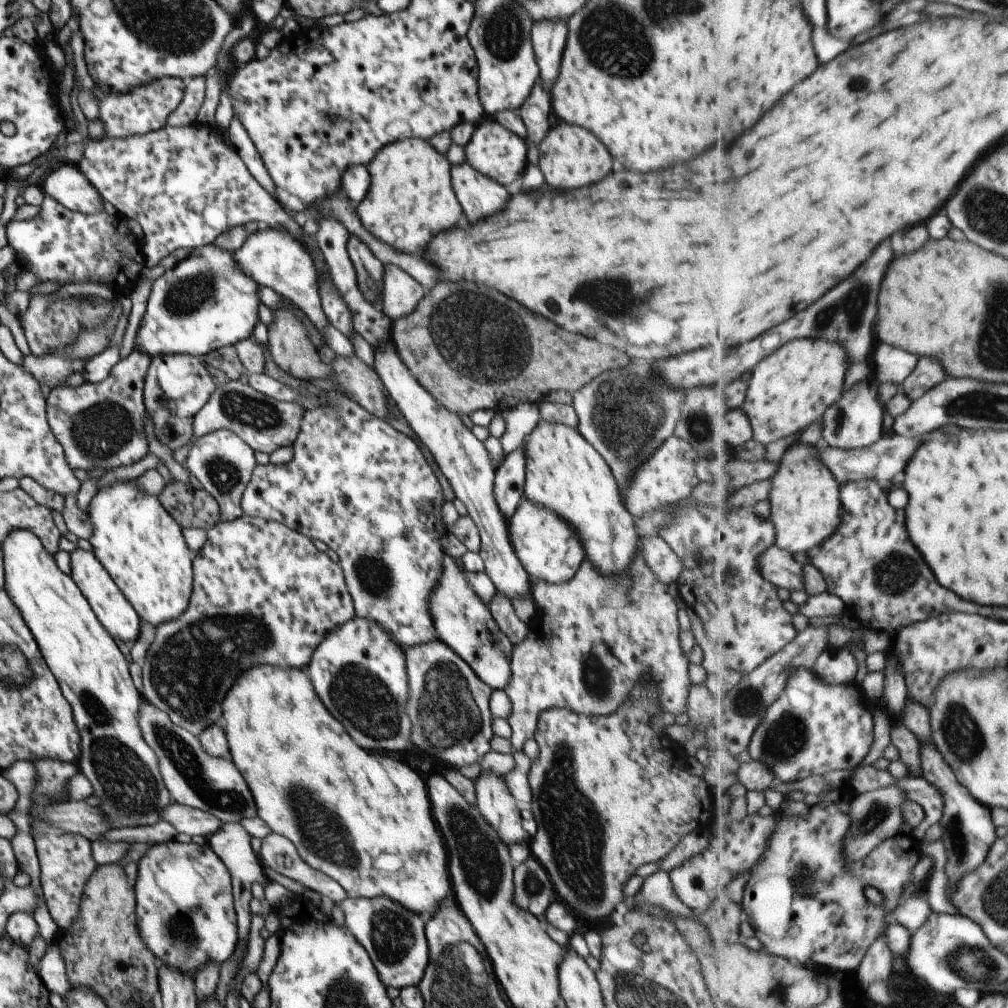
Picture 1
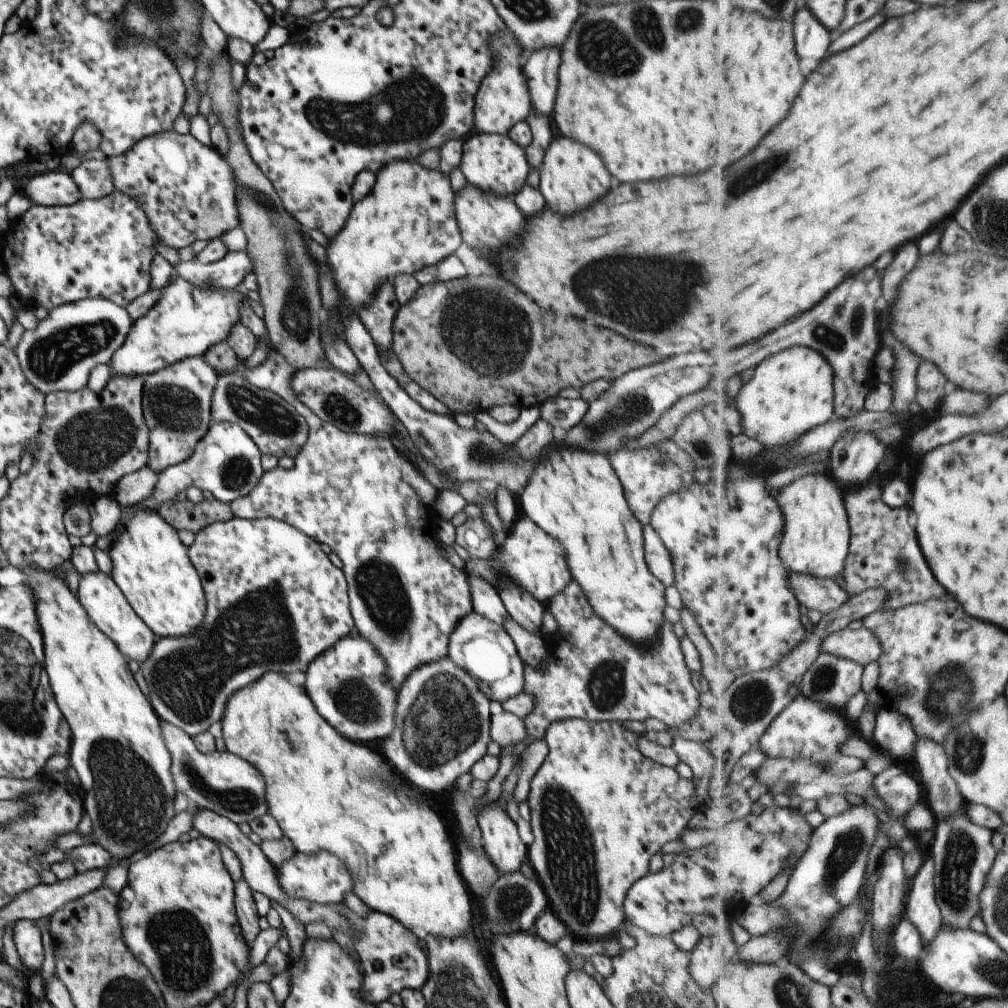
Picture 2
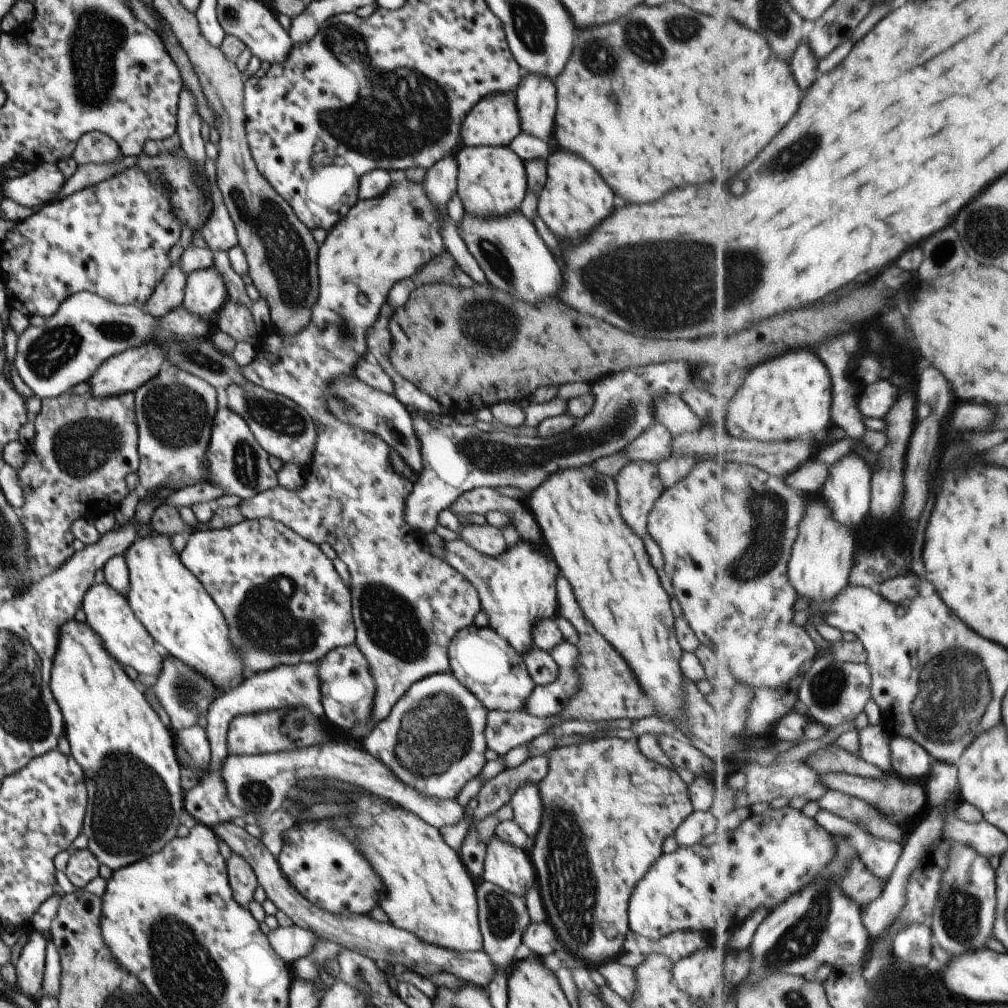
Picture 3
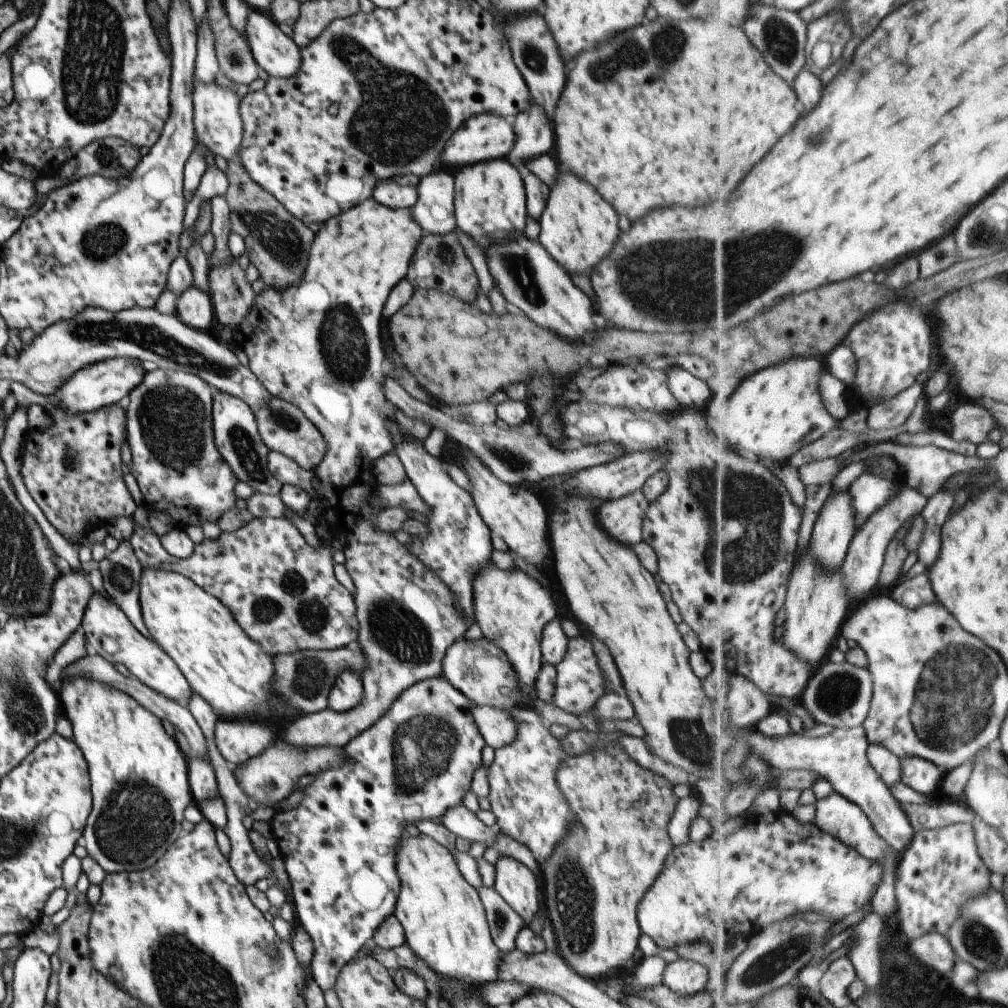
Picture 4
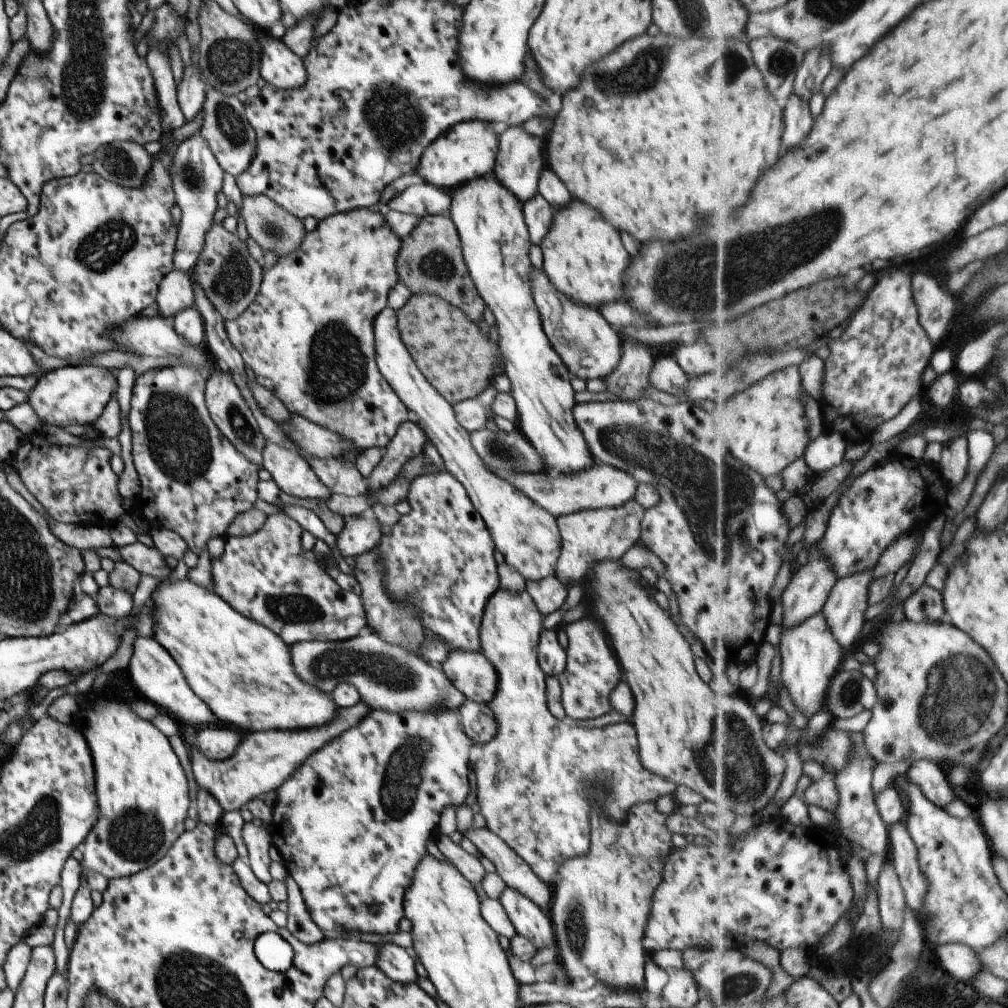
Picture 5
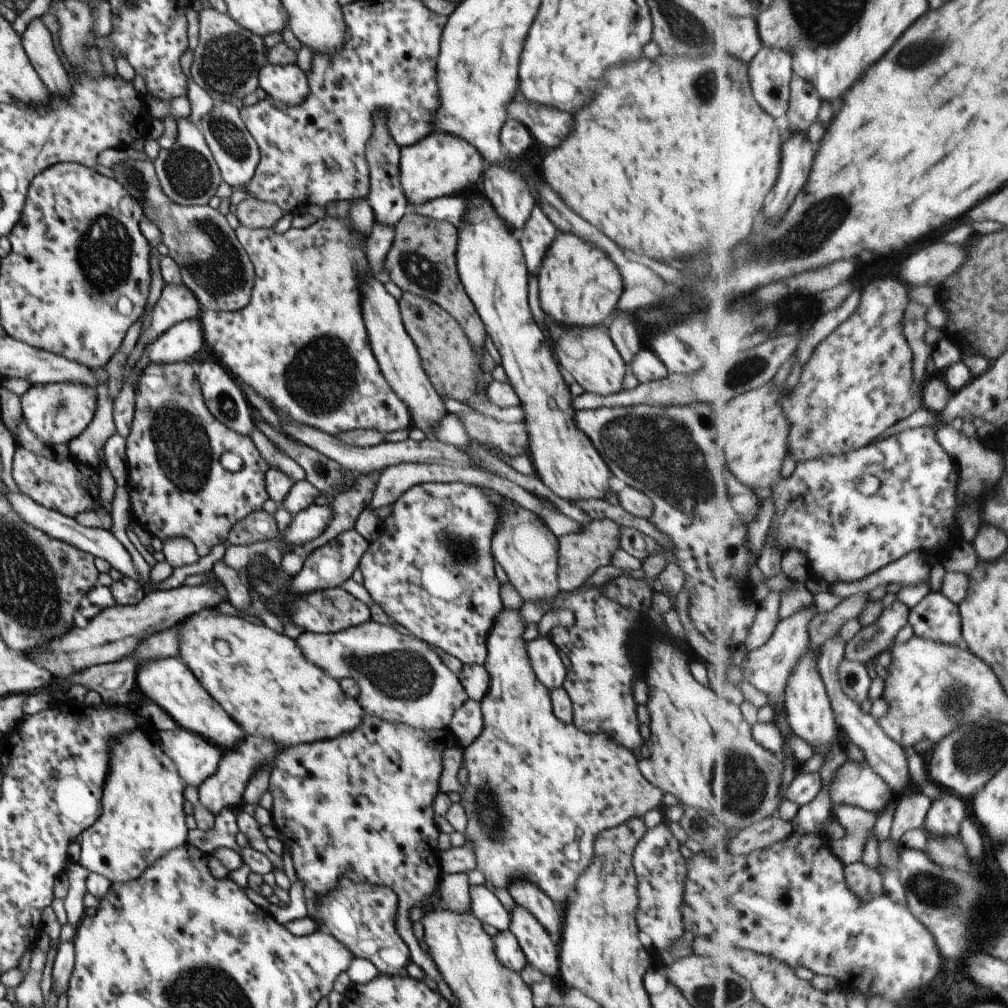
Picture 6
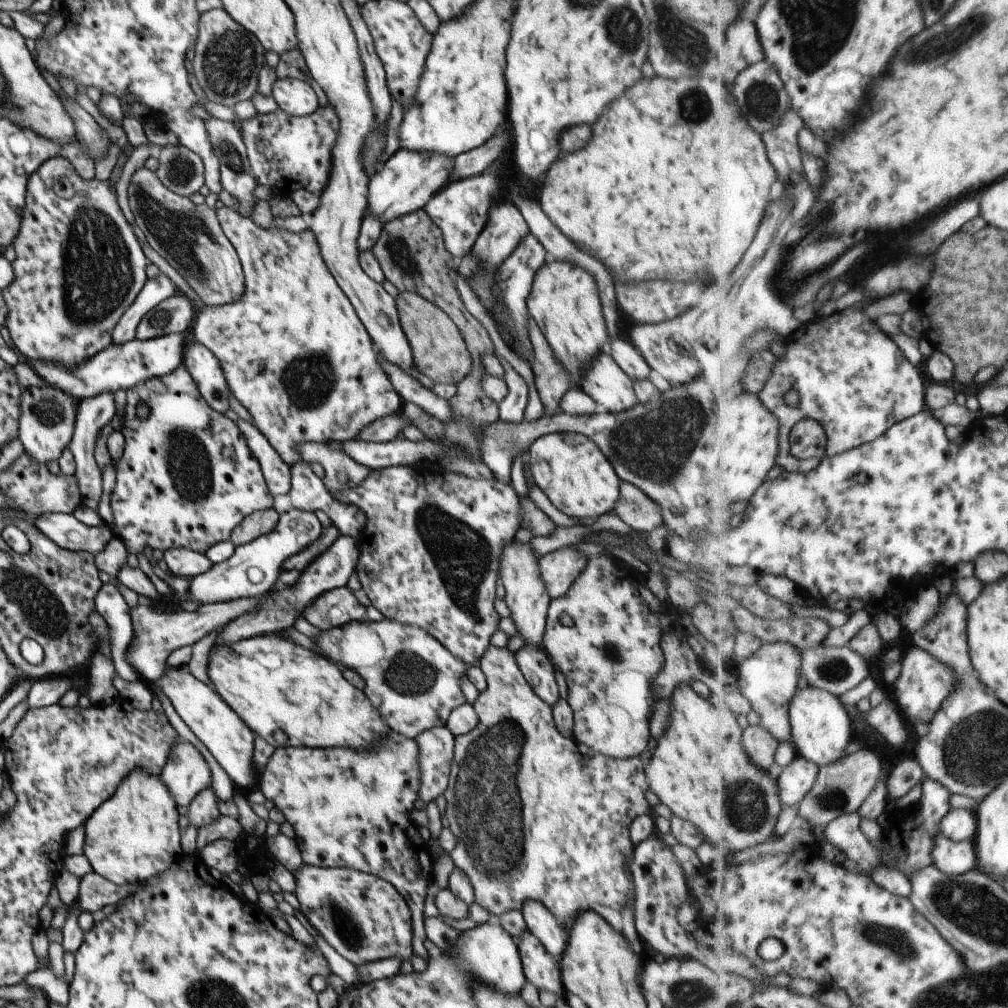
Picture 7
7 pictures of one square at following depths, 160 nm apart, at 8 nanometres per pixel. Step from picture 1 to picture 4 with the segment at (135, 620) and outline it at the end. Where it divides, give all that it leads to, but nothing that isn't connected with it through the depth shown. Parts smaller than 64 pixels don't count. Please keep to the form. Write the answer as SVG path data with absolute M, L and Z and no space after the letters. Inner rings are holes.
M92 591L90 599L83 609L80 625L84 630L85 643L90 653L101 655L112 665L122 663L129 670L131 676L135 677L141 684L152 688L169 700L186 698L188 701L190 686L173 660L155 642L144 638L109 597ZM103 636L109 636L117 642L118 648L115 654L107 654L103 651L103 646L101 646Z

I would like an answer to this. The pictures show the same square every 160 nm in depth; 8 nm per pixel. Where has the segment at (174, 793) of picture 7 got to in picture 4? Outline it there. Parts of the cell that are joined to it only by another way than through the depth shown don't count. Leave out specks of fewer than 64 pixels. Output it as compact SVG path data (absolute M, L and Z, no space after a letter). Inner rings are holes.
M217 720L214 724L214 736L219 754L231 766L241 764L265 750L278 739L271 726L257 720Z

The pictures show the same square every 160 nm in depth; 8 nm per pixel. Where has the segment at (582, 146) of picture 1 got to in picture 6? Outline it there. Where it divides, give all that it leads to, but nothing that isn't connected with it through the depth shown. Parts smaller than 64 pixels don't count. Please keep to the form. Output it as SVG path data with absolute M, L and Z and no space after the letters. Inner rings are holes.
M559 232L549 244L539 266L539 304L561 327L599 326L611 314L621 296L621 276L615 264L599 248L567 232Z

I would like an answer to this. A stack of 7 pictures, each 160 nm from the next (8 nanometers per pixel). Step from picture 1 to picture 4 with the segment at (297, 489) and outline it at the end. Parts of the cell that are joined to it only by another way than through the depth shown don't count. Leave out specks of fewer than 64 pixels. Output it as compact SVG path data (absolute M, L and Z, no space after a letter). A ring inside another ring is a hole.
M369 197L363 202L353 206L353 208L348 208L321 224L321 228L314 234L313 240L311 241L307 264L300 281L288 289L272 289L271 287L266 287L265 291L263 291L260 296L254 298L254 303L249 309L249 312L245 315L245 318L243 318L235 330L232 330L232 337L235 339L235 343L245 352L248 358L249 370L255 375L259 384L263 385L263 388L269 392L271 397L283 399L293 404L293 406L296 406L307 417L307 420L310 420L311 424L315 425L315 428L321 433L325 441L326 447L323 456L319 464L317 464L313 470L314 477L320 483L318 490L321 495L314 499L309 499L308 505L305 507L305 512L301 516L287 509L284 518L298 528L298 531L307 541L307 544L311 544L315 538L318 538L317 535L315 535L315 528L317 528L317 524L323 521L328 528L331 538L333 538L333 536L335 536L335 538L339 535L343 536L345 541L341 551L344 554L344 567L355 587L355 593L352 596L354 607L356 608L355 616L358 622L356 641L366 661L366 667L360 674L363 687L362 699L359 701L359 704L354 706L350 711L345 711L336 715L331 709L325 708L319 712L301 716L301 718L295 720L293 724L289 724L287 730L283 732L281 741L287 741L289 744L296 747L343 747L346 745L352 738L355 738L358 734L367 730L384 712L387 712L392 702L406 688L409 688L412 684L418 683L419 681L441 675L441 661L447 647L453 644L458 638L461 638L465 630L471 625L458 611L454 603L454 596L449 588L447 588L447 585L444 585L433 571L425 567L411 551L408 551L405 545L400 544L395 537L393 537L392 533L380 531L372 525L372 519L377 516L379 511L385 508L381 508L379 503L368 503L378 485L371 471L374 460L387 454L387 452L391 452L393 448L392 438L388 433L386 424L391 421L391 418L394 416L394 410L397 409L383 396L380 389L383 377L389 372L388 364L384 359L384 352L382 351L382 342L380 341L380 328L381 324L384 322L382 306L384 305L389 291L406 275L407 267L415 247L420 241L420 238L424 235L425 232L412 217L411 209L385 208L385 206L377 204L377 202Z

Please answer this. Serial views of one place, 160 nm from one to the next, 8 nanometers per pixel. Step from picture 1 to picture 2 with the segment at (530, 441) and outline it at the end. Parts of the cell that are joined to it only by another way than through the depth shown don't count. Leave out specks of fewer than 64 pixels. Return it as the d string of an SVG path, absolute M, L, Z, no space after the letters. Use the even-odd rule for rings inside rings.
M553 447L547 450L544 449L546 457L539 461L530 472L526 485L519 492L519 509L520 514L527 515L533 523L536 524L545 534L557 538L565 550L565 556L567 556L567 566L569 566L569 572L573 576L575 582L579 582L581 590L585 592L593 612L605 620L613 630L617 630L621 636L629 636L629 640L640 647L653 648L656 636L658 635L658 628L663 620L663 608L665 608L665 600L663 599L664 586L653 576L644 561L643 556L643 539L642 539L642 527L643 525L631 514L629 507L627 506L623 489L619 479L616 477L614 470L609 464L608 458L603 453L596 453L593 451L580 451L573 447Z

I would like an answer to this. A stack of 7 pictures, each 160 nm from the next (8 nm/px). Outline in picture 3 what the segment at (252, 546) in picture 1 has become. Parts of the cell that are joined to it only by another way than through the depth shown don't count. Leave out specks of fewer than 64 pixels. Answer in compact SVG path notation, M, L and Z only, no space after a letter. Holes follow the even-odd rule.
M267 517L243 519L227 528L193 531L187 536L185 547L180 551L179 556L183 567L186 567L187 571L199 580L207 595L213 600L215 607L221 612L228 629L228 640L231 640L231 646L235 646L235 650L241 652L243 662L245 662L245 670L249 670L249 672L266 672L280 665L315 664L332 649L354 643L354 627L348 587L343 584L333 569L332 562L321 553L317 545L304 540L296 532L276 520ZM168 655L162 658L162 667L159 674L155 677L155 682L151 687L153 696L163 707L167 718L171 721L170 729L172 732L187 729L190 727L205 727L205 714L209 707L209 699L212 698L217 690L214 685L204 678L199 672L186 667L181 660Z

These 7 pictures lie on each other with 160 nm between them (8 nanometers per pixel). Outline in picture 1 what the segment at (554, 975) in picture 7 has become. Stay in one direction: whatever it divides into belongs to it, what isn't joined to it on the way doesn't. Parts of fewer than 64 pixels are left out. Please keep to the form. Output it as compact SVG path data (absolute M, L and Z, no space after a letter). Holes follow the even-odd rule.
M480 771L474 789L478 811L506 845L529 841L529 836L521 828L520 810L503 776Z

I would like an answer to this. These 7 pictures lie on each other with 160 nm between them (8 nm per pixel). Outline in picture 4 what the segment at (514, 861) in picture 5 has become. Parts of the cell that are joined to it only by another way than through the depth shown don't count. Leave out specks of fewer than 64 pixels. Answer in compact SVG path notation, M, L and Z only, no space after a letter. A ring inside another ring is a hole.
M462 804L444 810L437 823L442 824L455 836L465 838L470 843L483 843L486 848L494 839L494 829L485 826L477 818L476 813L467 810Z

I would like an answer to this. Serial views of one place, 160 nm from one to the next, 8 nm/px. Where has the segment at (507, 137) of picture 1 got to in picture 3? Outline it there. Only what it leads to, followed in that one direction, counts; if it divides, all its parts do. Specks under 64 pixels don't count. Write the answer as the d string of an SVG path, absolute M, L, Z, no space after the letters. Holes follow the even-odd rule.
M460 146L453 155L456 161L456 194L463 204L464 213L484 219L497 215L510 215L519 210L527 189L524 162L508 147Z

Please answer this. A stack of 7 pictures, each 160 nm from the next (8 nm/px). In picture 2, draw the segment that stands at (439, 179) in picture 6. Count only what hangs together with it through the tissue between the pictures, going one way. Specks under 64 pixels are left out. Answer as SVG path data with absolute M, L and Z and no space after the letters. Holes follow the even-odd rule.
M507 27L497 30L486 45L492 54L492 65L481 79L474 96L473 132L503 135L513 124L523 121L531 109L529 91L522 65L519 64L522 46Z

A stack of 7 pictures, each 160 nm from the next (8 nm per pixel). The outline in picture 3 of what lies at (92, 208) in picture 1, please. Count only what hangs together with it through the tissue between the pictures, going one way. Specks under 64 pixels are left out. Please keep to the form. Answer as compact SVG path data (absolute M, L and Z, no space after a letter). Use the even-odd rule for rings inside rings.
M41 163L23 176L7 179L1 194L24 208L37 210L55 200L65 182L55 164Z

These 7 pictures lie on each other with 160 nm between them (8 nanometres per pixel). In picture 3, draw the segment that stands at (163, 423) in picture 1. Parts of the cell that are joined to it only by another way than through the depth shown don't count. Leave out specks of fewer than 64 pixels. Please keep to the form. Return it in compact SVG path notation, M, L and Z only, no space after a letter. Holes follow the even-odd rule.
M165 363L160 371L147 382L134 390L134 411L138 430L138 484L136 495L143 498L147 493L158 491L161 487L179 490L206 480L206 446L210 437L212 418L216 413L215 389L202 378L197 378L175 365Z

